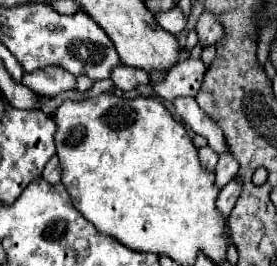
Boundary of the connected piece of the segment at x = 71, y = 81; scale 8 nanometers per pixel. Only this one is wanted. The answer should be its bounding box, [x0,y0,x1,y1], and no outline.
[22,67,76,97]

